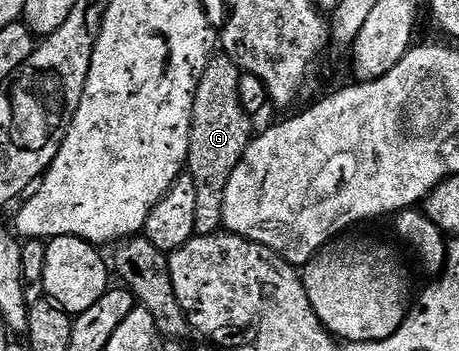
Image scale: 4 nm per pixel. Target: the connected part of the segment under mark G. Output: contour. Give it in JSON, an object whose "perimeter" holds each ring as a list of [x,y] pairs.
{"perimeter":[[[212,58],[199,77],[195,104],[191,110],[191,136],[185,171],[196,185],[196,221],[218,224],[230,174],[237,168],[253,138],[251,119],[239,100],[241,72],[234,58]]]}

